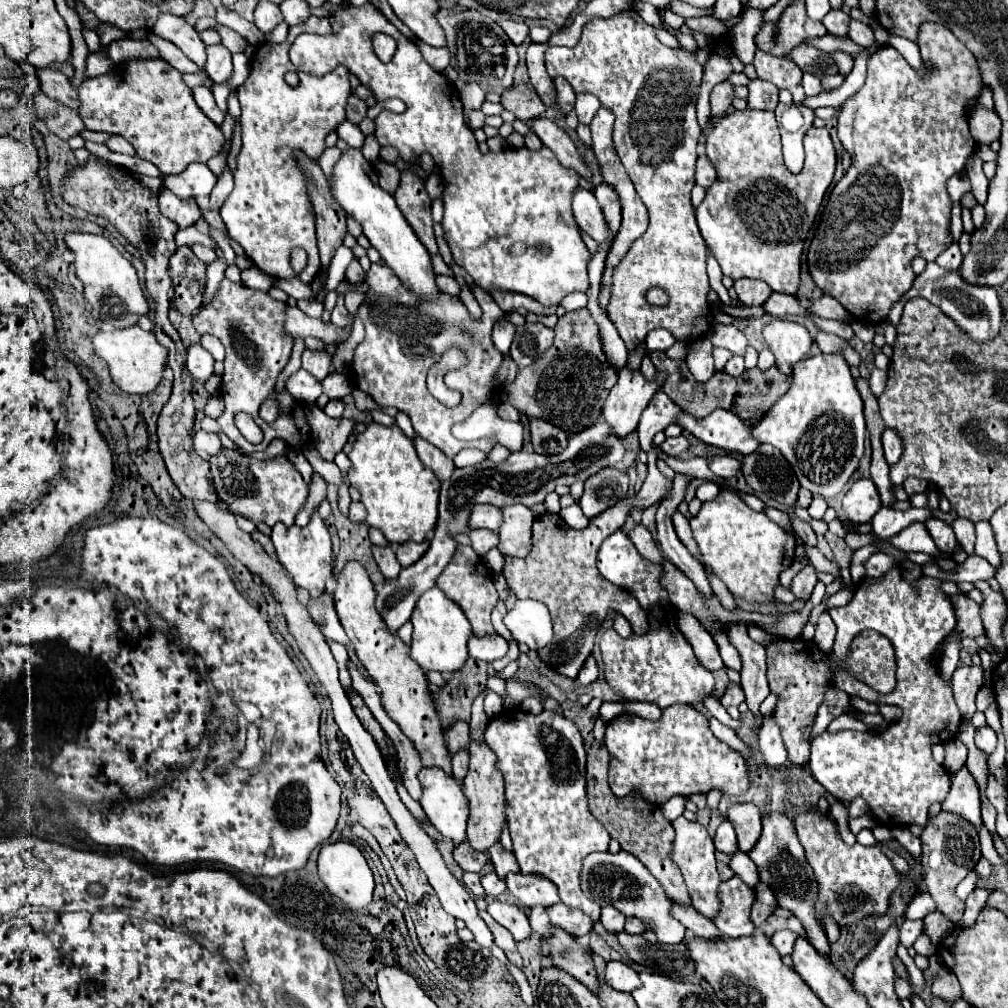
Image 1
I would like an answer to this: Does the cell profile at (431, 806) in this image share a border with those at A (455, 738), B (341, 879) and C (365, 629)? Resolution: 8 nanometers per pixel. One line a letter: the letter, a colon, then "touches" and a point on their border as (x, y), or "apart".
A: apart
B: apart
C: touches (438, 767)

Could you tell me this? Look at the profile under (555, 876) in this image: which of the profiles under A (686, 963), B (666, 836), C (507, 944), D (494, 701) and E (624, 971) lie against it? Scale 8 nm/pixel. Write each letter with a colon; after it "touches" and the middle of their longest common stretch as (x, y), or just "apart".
A: apart
B: touches (587, 799)
C: apart
D: touches (498, 714)
E: apart

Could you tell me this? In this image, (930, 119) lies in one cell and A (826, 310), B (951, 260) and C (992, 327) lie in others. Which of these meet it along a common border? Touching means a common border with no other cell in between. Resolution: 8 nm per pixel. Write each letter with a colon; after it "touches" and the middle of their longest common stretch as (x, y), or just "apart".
A: touches (840, 303)
B: touches (943, 251)
C: touches (898, 299)

